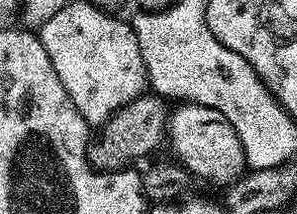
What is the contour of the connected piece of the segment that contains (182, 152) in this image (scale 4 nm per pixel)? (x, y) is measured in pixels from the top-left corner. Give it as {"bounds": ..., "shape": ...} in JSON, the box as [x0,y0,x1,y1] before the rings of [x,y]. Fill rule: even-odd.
{"bounds":[168,103,247,187],"shape":[[[182,103],[177,108],[170,116],[168,142],[174,148],[175,155],[183,161],[178,160],[187,174],[195,173],[202,181],[229,187],[247,172],[244,147],[220,111],[193,103]]]}

